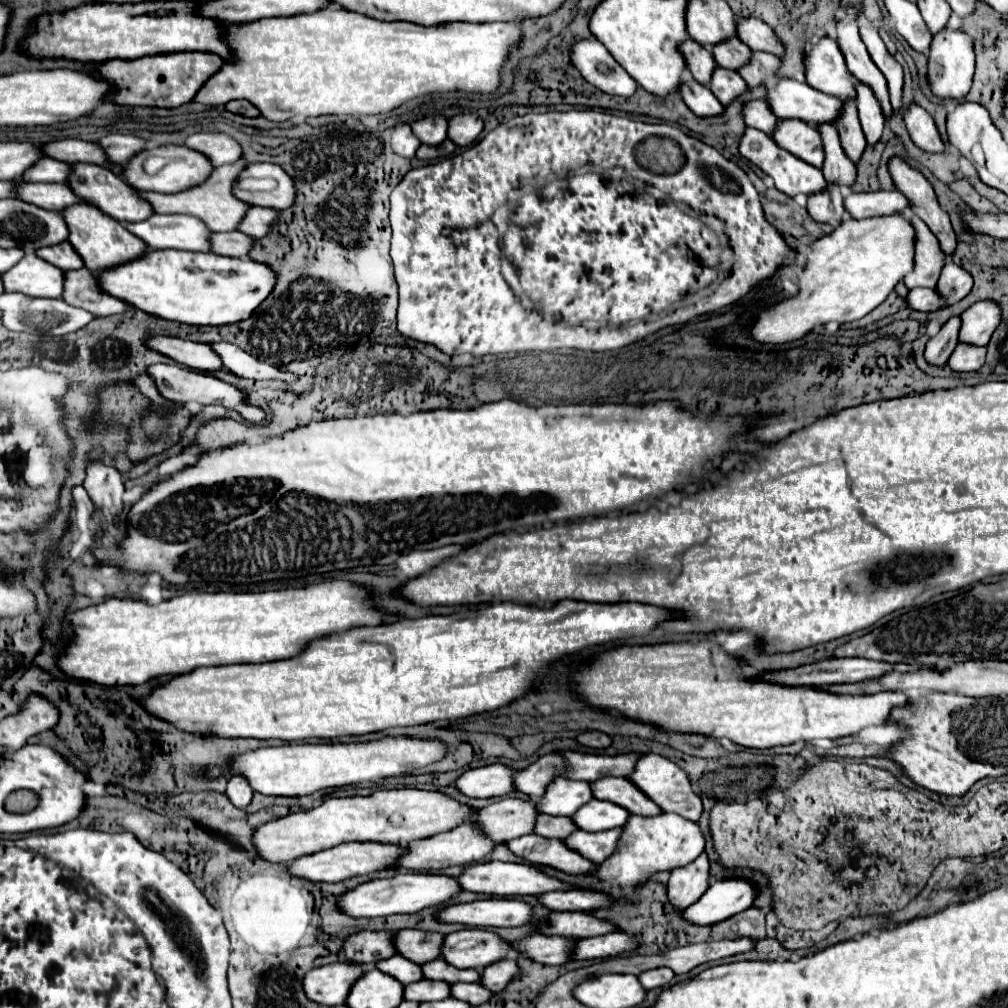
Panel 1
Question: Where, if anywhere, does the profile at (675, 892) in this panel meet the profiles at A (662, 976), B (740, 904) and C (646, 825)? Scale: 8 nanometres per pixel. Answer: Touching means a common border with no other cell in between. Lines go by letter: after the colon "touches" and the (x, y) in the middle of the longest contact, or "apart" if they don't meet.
A: apart
B: touches (698, 898)
C: touches (687, 863)

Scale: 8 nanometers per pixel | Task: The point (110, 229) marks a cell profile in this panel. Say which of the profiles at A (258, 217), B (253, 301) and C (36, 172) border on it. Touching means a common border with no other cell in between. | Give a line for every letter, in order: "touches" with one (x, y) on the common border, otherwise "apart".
A: apart
B: touches (124, 262)
C: apart

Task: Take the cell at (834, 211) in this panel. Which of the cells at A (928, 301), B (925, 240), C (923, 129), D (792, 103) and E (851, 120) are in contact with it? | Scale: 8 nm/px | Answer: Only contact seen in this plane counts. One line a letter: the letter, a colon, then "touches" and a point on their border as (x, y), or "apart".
A: apart
B: apart
C: apart
D: apart
E: apart

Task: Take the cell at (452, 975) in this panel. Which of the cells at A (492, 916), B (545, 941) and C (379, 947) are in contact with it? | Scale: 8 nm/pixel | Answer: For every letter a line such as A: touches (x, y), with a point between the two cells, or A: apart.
A: apart
B: apart
C: apart

